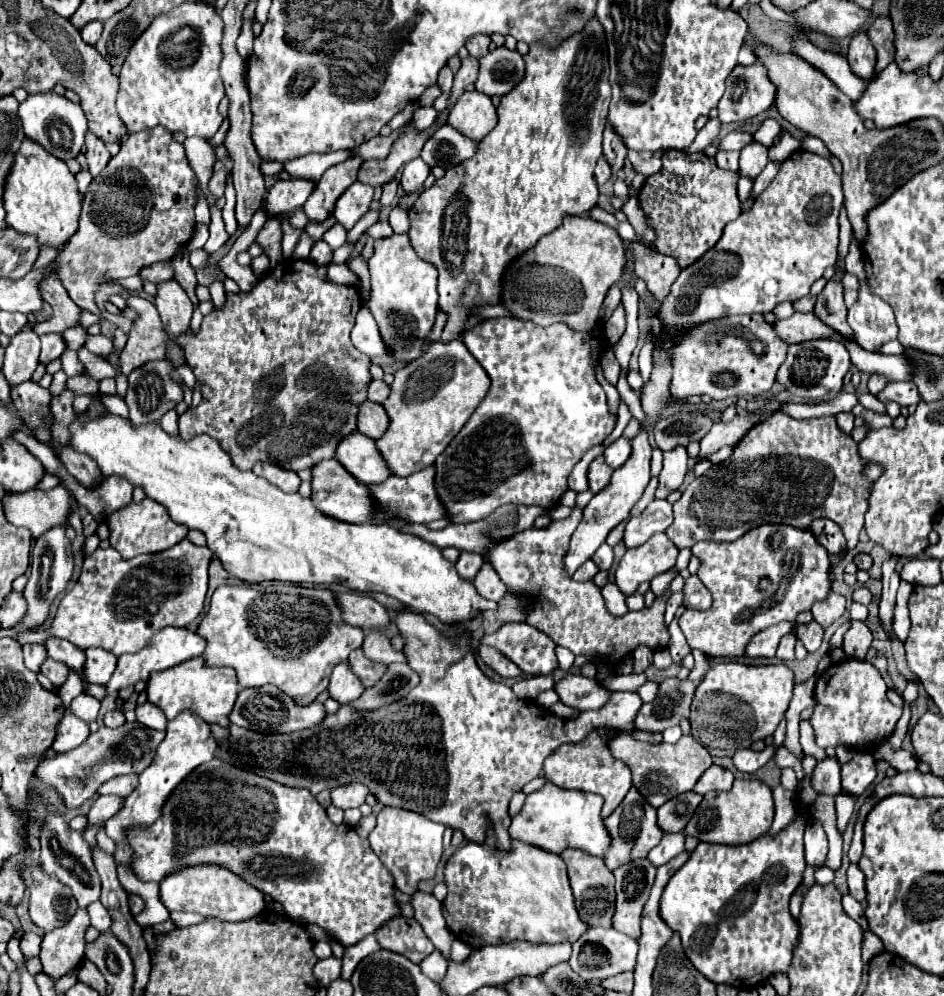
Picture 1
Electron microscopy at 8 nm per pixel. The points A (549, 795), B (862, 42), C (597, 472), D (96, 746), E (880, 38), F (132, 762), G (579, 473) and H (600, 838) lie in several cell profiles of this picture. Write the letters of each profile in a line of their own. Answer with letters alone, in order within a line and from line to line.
A H
B
C
D F
E
G

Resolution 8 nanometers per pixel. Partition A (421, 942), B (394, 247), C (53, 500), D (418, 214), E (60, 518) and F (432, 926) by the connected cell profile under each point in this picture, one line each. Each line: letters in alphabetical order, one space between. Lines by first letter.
A
B
C E
D
F

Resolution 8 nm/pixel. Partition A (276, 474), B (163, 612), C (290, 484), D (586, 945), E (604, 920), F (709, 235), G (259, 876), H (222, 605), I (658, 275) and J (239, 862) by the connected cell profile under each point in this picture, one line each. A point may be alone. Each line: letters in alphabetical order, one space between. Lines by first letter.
A C
B
D
E
F
G J
H
I

